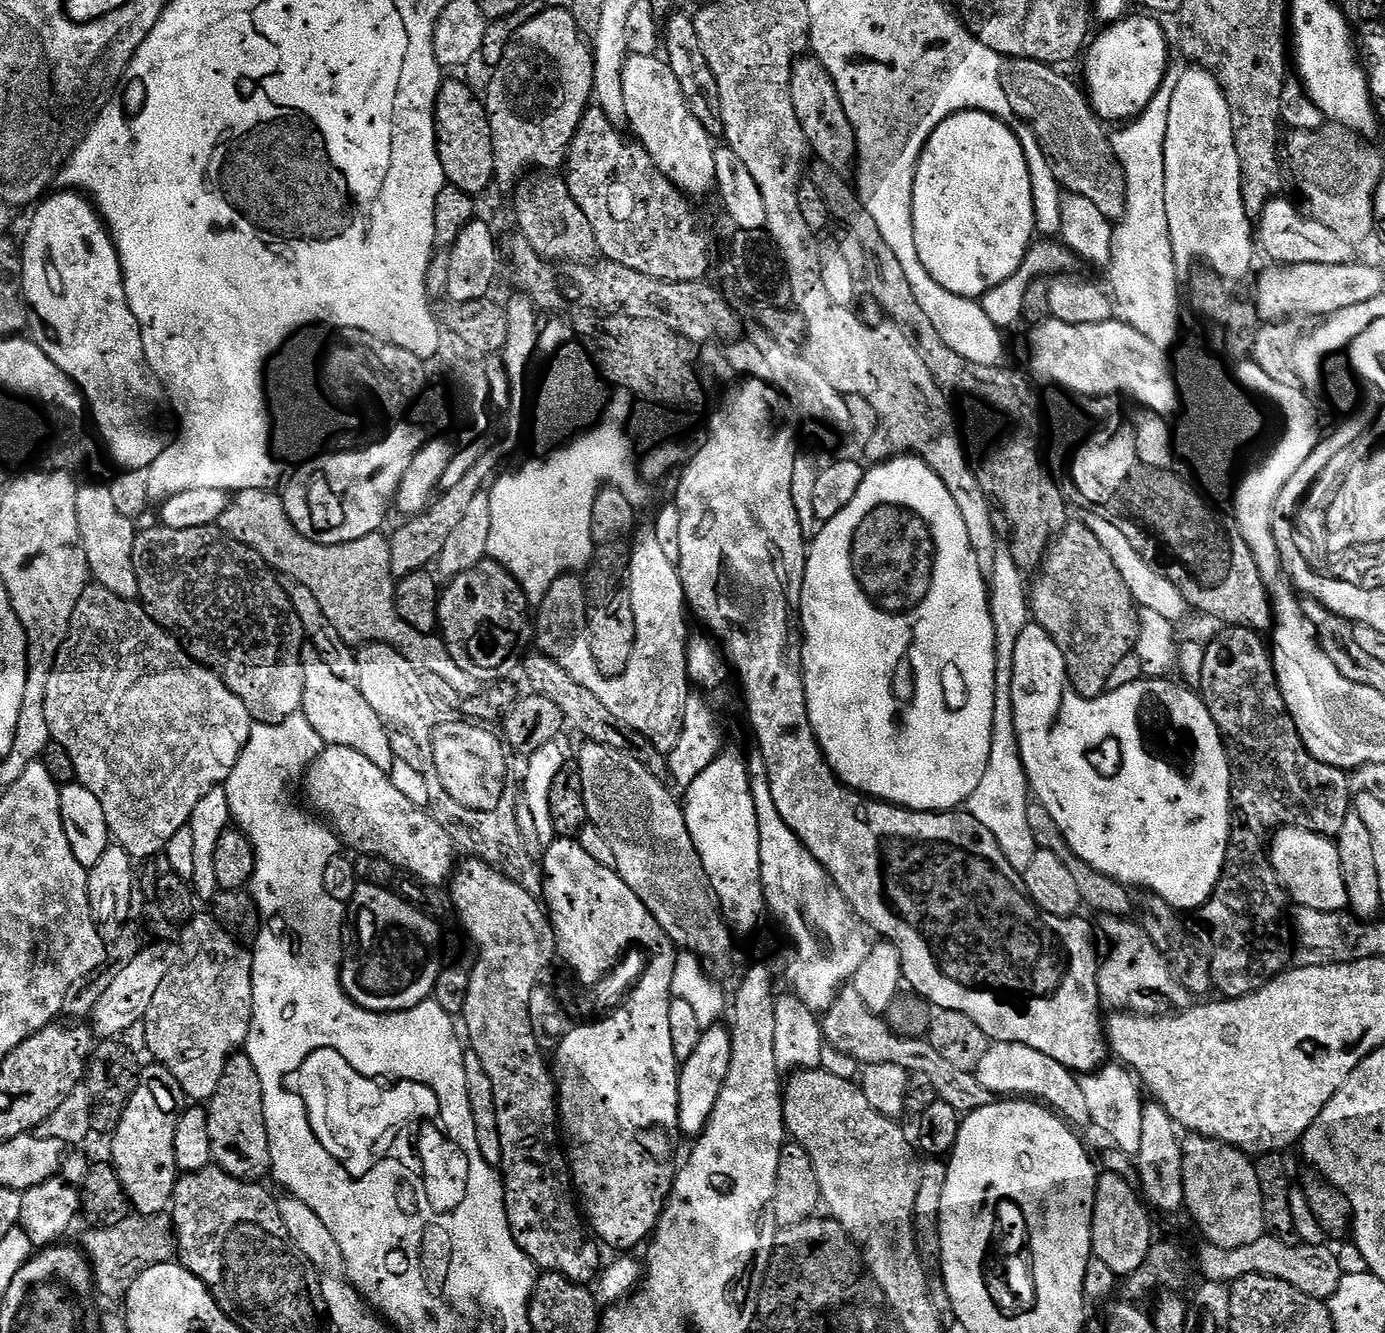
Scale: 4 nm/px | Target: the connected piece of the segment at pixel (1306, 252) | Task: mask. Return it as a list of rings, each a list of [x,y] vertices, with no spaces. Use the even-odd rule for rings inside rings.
[[[1273,198],[1258,217],[1258,244],[1277,265],[1286,264],[1351,264],[1353,245],[1342,242],[1322,222],[1304,216],[1288,200]]]

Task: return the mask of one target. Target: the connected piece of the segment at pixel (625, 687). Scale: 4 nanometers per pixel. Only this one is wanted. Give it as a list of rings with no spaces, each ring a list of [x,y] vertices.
[[[647,526],[640,533],[638,532],[633,535],[635,538],[631,547],[632,577],[629,584],[632,587],[633,612],[636,619],[636,641],[625,672],[610,678],[600,675],[588,641],[587,598],[585,585],[579,575],[565,574],[550,586],[544,600],[538,605],[540,613],[534,616],[534,636],[536,632],[536,640],[540,643],[537,644],[539,651],[549,656],[558,666],[562,666],[562,669],[566,670],[575,682],[584,686],[586,690],[590,690],[602,702],[602,705],[610,710],[621,726],[644,735],[661,750],[670,750],[680,737],[680,729],[683,727],[683,710],[690,695],[688,678],[688,641],[690,639],[688,616],[690,620],[690,612],[686,607],[679,567],[666,558],[665,551],[658,542],[658,534],[652,526]]]

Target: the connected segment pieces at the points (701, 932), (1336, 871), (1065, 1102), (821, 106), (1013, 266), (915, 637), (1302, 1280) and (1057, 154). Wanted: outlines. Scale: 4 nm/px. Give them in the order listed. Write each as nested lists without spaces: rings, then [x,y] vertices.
[[[591,742],[582,744],[578,763],[582,770],[582,790],[586,798],[588,819],[600,831],[602,838],[610,842],[616,859],[615,872],[645,903],[646,909],[677,949],[693,953],[704,960],[708,958],[720,962],[726,959],[732,950],[734,936],[721,910],[718,894],[714,886],[710,886],[702,858],[698,850],[694,850],[694,838],[690,838],[690,830],[686,830],[681,801],[672,797],[671,790],[666,786],[668,784],[655,777],[639,755],[610,745]]]
[[[1277,828],[1270,836],[1270,868],[1276,871],[1279,887],[1288,893],[1293,905],[1327,912],[1342,912],[1349,907],[1336,842],[1327,835],[1305,828]]]
[[[993,1043],[986,1058],[978,1062],[975,1073],[978,1082],[997,1097],[1031,1098],[1043,1102],[1072,1126],[1087,1125],[1091,1121],[1077,1073],[1062,1066],[1062,1062],[1054,1062],[1054,1058],[1046,1058],[1046,1054],[1038,1050],[1030,1050],[1030,1046]]]
[[[804,56],[797,60],[792,68],[791,97],[802,132],[806,134],[809,149],[817,161],[841,174],[846,169],[849,171],[858,158],[853,124],[842,106],[836,83],[816,57]]]
[[[959,112],[934,130],[926,142],[926,146],[920,155],[920,161],[916,167],[916,177],[914,178],[914,198],[912,199],[912,217],[914,218],[914,242],[918,246],[918,258],[922,258],[922,266],[932,277],[941,284],[950,294],[959,296],[970,296],[973,298],[983,298],[991,288],[998,287],[1006,278],[1010,278],[1022,266],[1024,256],[1034,243],[1034,233],[1036,229],[1034,198],[1031,196],[1030,170],[1026,160],[1026,154],[1019,144],[1019,138],[1005,121],[998,116],[991,116],[985,112]]]
[[[916,454],[895,455],[877,464],[877,468],[869,467],[865,471],[858,494],[834,518],[826,521],[808,548],[804,578],[798,585],[808,713],[825,760],[848,787],[913,812],[947,812],[959,809],[968,801],[978,782],[982,782],[982,774],[986,774],[986,762],[990,762],[996,689],[996,631],[992,611],[988,609],[990,584],[970,546],[966,522],[962,522],[962,514],[958,514],[958,506],[938,472]]]
[[[1265,1234],[1256,1242],[1238,1246],[1237,1249],[1223,1249],[1209,1242],[1202,1244],[1200,1253],[1195,1253],[1194,1264],[1204,1280],[1231,1285],[1243,1276],[1269,1276],[1302,1290],[1302,1294],[1310,1294],[1310,1298],[1318,1298],[1325,1302],[1331,1300],[1338,1290],[1338,1282],[1342,1275],[1340,1260],[1331,1252],[1327,1243],[1308,1245]]]
[[[1009,59],[1002,73],[1006,98],[1010,98],[1013,117],[1021,125],[1027,125],[1037,136],[1041,149],[1054,172],[1054,178],[1057,179],[1061,189],[1065,193],[1073,192],[1086,198],[1089,202],[1094,202],[1099,213],[1115,222],[1122,218],[1122,214],[1126,210],[1126,174],[1112,149],[1109,129],[1104,129],[1107,127],[1093,112],[1091,103],[1081,87],[1079,90],[1060,72],[1063,71],[1037,60]]]

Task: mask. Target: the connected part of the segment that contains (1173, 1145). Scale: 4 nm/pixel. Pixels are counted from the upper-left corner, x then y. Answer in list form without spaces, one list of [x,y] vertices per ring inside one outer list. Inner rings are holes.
[[[1150,1102],[1144,1106],[1140,1144],[1134,1152],[1137,1179],[1145,1201],[1164,1212],[1174,1212],[1184,1206],[1182,1138],[1178,1134],[1176,1122],[1160,1104]]]

